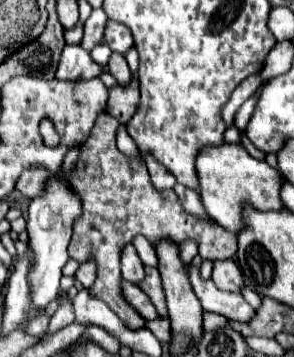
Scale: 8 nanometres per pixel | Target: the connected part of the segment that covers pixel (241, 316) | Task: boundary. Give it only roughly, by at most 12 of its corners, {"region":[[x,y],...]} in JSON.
{"region":[[189,265],[191,285],[203,309],[249,323],[255,309],[243,299],[203,281]]}

